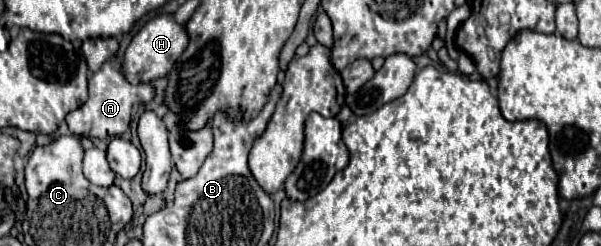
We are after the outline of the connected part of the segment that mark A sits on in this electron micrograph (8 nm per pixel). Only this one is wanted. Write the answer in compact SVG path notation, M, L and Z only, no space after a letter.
M107 59L103 67L89 79L89 99L75 111L67 113L67 125L73 135L85 135L85 137L117 137L129 129L131 121L131 107L139 101L139 89L125 81L121 73L121 63L117 59Z

